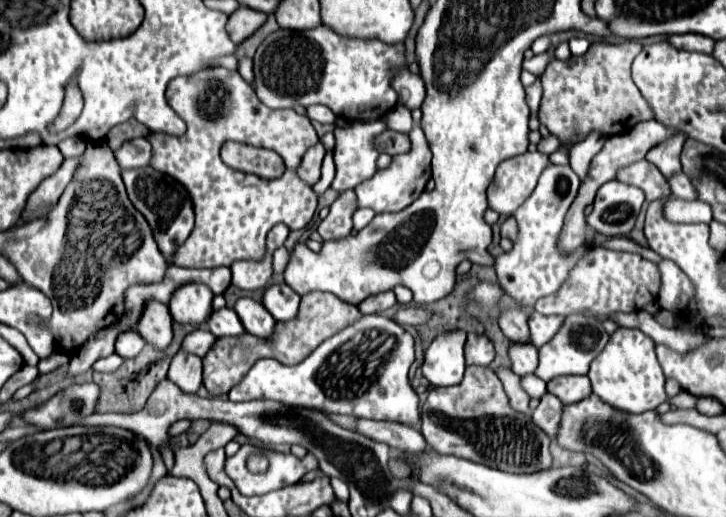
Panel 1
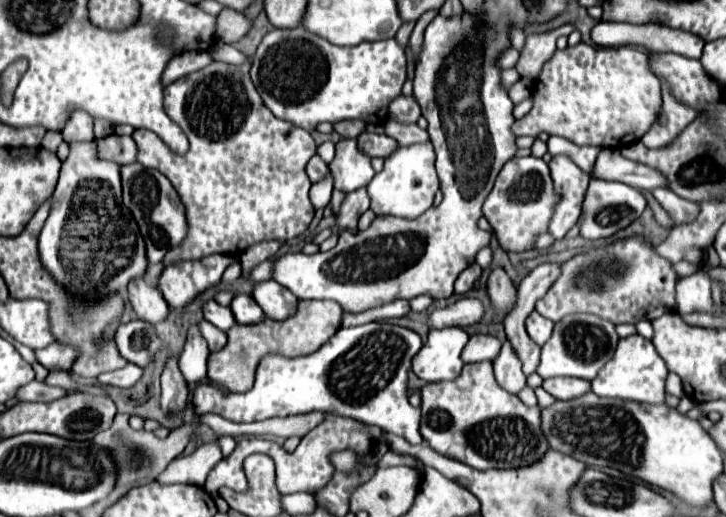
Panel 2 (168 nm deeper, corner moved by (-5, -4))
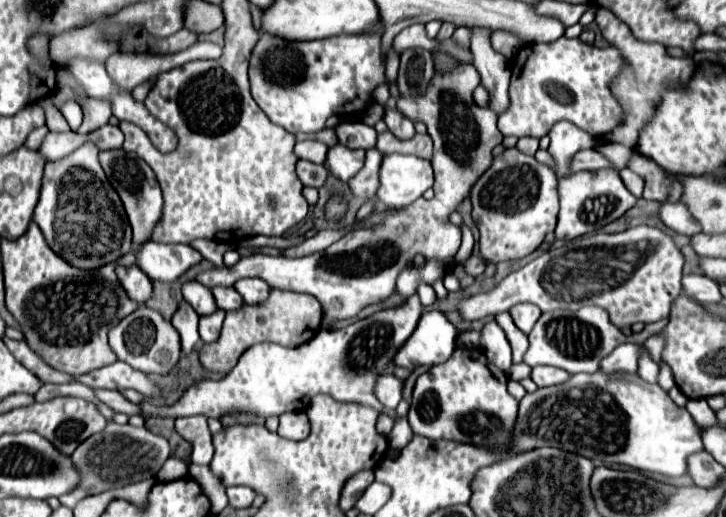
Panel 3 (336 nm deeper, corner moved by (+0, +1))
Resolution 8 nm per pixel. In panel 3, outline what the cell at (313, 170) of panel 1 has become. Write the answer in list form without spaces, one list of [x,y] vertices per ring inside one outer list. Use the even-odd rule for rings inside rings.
[[[298,160],[296,174],[298,174],[298,178],[300,178],[300,182],[304,186],[320,188],[324,184],[328,172],[326,172],[324,164],[314,164],[314,162],[308,162],[308,160]]]

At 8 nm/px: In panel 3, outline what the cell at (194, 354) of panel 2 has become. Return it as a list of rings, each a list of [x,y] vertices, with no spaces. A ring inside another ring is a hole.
[[[188,302],[180,304],[180,308],[176,310],[176,316],[172,316],[172,326],[178,330],[180,340],[182,340],[182,354],[188,354],[194,350],[196,344],[200,344],[200,336],[198,336],[198,320],[200,316],[192,310],[192,306]]]

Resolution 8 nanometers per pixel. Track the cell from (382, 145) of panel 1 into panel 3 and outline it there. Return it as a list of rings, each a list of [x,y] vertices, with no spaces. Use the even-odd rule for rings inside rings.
[[[340,122],[336,126],[338,142],[346,148],[374,148],[376,146],[376,130],[372,126],[366,126],[364,122]]]

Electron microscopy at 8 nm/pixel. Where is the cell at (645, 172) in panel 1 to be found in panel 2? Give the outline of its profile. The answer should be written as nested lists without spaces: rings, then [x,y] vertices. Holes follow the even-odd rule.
[[[653,189],[653,197],[661,203],[661,207],[675,219],[675,223],[689,223],[697,217],[699,205],[693,201],[687,201],[683,197],[677,197],[669,189]]]

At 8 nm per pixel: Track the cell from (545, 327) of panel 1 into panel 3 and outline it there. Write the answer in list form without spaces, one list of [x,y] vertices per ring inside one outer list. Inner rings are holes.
[[[516,304],[510,308],[510,314],[512,314],[512,320],[514,324],[524,332],[524,334],[530,334],[530,330],[534,328],[536,320],[540,318],[540,308],[536,308],[534,304]]]

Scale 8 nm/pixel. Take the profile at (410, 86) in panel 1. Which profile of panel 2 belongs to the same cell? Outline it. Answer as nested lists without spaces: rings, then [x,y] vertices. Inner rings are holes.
[[[403,95],[393,99],[393,103],[389,105],[389,117],[401,123],[417,123],[417,119],[421,117],[421,107],[417,105],[417,99],[413,95]]]

